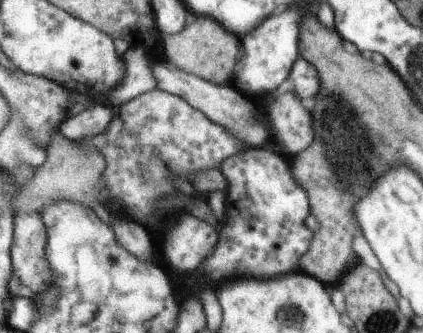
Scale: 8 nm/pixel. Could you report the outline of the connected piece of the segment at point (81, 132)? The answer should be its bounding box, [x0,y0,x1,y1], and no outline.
[60,101,113,142]

